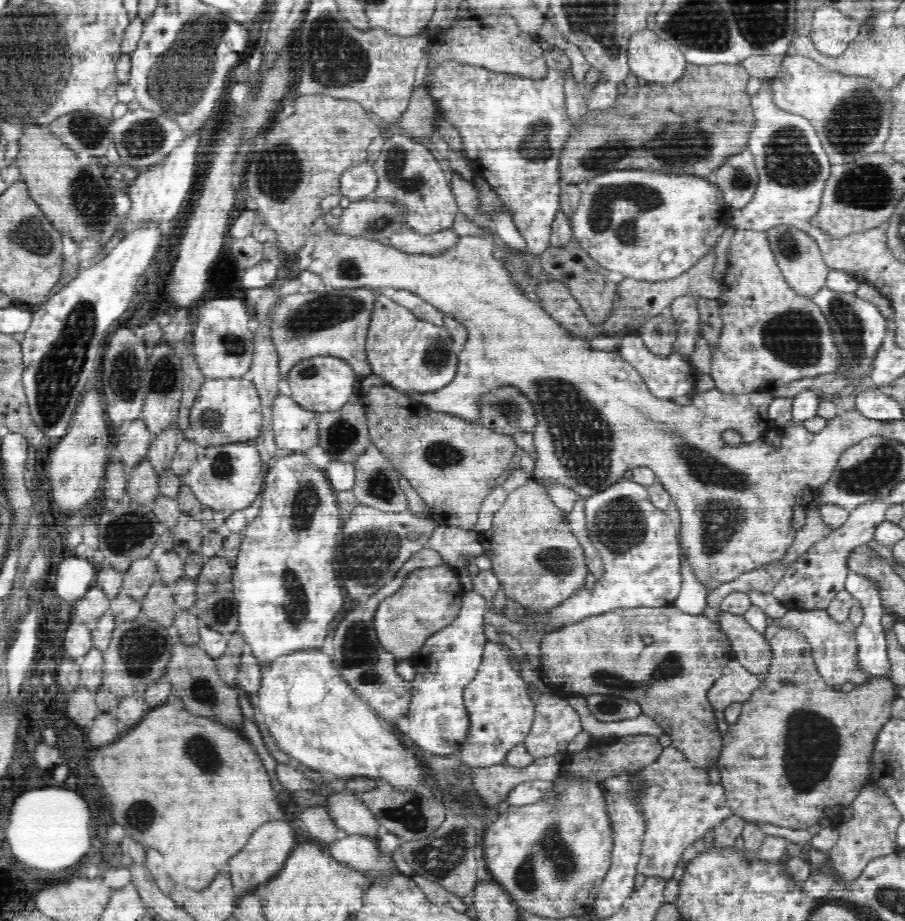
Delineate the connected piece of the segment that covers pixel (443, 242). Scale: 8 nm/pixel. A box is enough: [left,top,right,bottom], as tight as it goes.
[387,227,460,253]

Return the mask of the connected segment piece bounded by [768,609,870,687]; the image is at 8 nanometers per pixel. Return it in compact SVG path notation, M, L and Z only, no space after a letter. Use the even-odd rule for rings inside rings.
M826 609L788 610L786 615L780 618L768 618L768 624L775 624L781 630L790 630L803 636L805 642L808 642L816 670L828 686L834 687L844 682L853 682L856 687L869 680L868 673L862 671L858 665L858 641L855 637L857 627L850 624L850 621L838 622L832 619Z

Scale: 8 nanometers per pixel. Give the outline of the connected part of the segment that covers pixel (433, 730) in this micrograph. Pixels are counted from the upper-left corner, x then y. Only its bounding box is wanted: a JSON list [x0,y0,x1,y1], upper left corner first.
[406,590,488,757]

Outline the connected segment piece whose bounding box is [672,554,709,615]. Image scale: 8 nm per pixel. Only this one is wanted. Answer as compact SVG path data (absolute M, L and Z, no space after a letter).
M680 556L681 589L672 605L690 615L703 615L708 606L708 591L701 580L690 570L685 556Z

